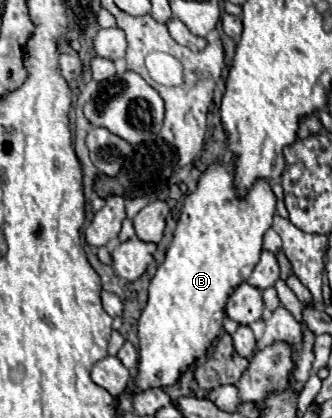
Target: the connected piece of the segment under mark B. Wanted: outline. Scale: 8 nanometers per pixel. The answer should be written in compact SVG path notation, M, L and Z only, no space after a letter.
M210 164L202 174L198 188L182 196L182 214L174 232L174 240L166 252L166 260L160 264L148 288L148 304L138 320L138 372L132 380L132 388L126 388L128 396L144 392L148 388L166 388L178 382L178 378L188 370L188 366L206 354L210 344L222 330L224 306L234 288L248 280L260 258L260 244L264 232L272 224L276 212L276 196L268 180L258 180L244 200L236 198L234 190L234 164Z

